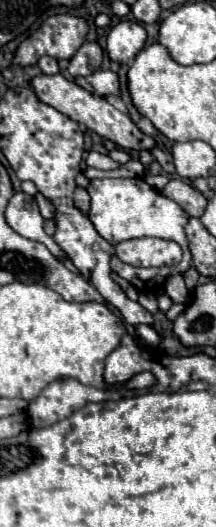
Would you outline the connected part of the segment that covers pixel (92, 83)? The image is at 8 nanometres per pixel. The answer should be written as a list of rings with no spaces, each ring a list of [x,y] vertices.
[[[98,69],[88,77],[76,77],[74,79],[76,85],[80,85],[82,89],[94,93],[94,95],[118,95],[120,93],[120,85],[118,85],[118,75],[114,71],[104,71]]]

